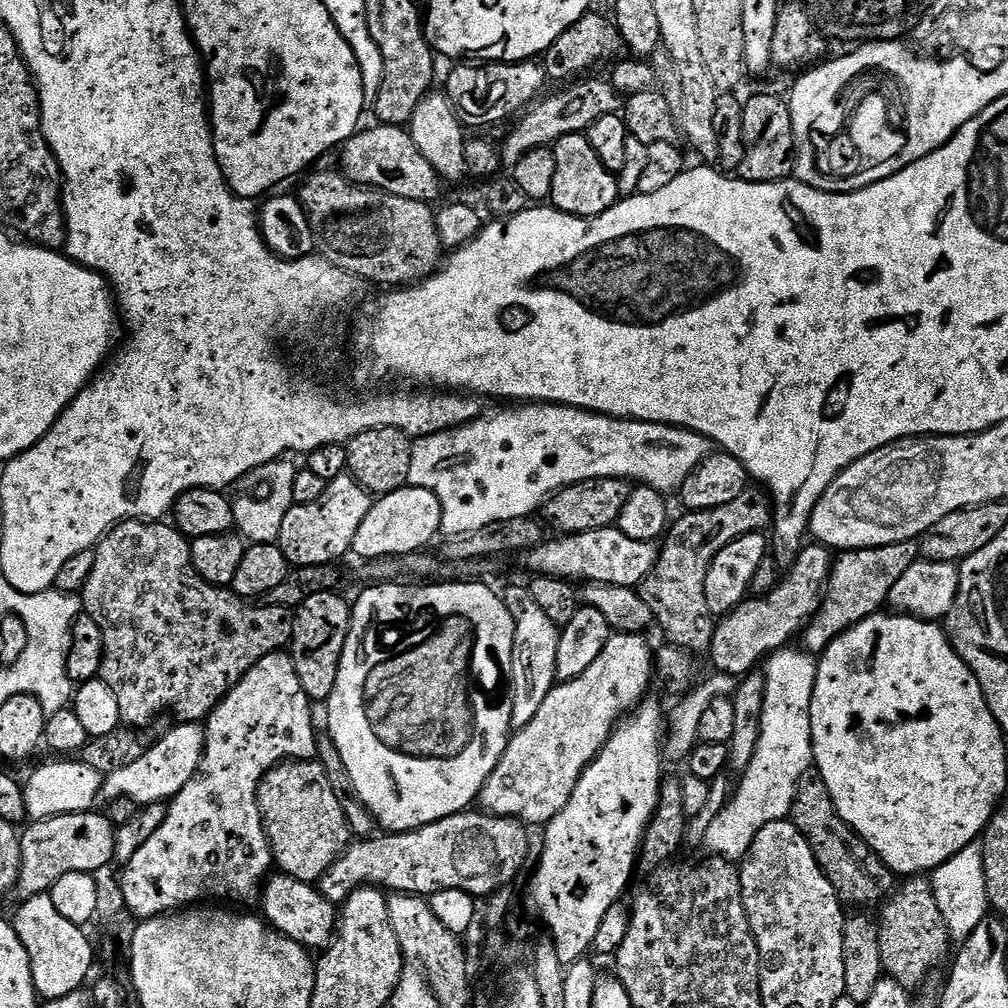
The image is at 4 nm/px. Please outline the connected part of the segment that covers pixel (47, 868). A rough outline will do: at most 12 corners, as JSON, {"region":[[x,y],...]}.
{"region":[[96,811],[28,824],[21,897],[113,863],[116,828]]}

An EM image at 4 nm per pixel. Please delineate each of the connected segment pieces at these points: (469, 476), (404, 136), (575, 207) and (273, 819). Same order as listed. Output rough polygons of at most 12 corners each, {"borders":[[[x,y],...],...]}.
{"borders":[[[528,402],[411,441],[440,532],[594,478],[679,493],[714,452],[672,424]],[[377,123],[345,140],[349,181],[436,202],[442,181],[407,127]],[[583,133],[553,144],[550,202],[592,219],[620,198]],[[312,760],[276,765],[256,801],[281,873],[315,885],[353,839]]]}

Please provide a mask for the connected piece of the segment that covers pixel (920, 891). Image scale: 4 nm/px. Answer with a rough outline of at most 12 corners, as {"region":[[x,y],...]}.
{"region":[[907,879],[879,917],[885,975],[915,990],[952,939],[931,881]]}

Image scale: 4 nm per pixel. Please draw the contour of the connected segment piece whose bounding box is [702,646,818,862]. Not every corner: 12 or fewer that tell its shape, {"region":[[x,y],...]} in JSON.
{"region":[[789,646],[762,668],[750,766],[703,847],[739,862],[789,819],[813,767],[817,657]]}

